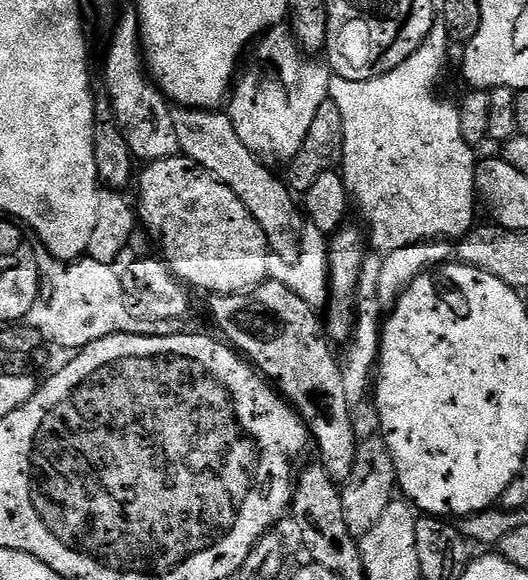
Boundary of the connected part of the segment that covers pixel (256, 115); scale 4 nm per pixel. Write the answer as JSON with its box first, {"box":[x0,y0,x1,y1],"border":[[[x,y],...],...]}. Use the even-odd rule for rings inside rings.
{"box":[226,25,478,255],"border":[[[437,25],[397,69],[364,82],[336,79],[337,87],[332,88],[331,68],[302,51],[294,73],[276,73],[266,79],[268,91],[257,88],[258,77],[243,72],[227,100],[226,114],[253,154],[281,155],[291,161],[310,133],[314,113],[330,100],[342,116],[340,172],[364,219],[369,246],[385,255],[431,240],[456,241],[476,225],[478,161],[473,146],[462,137],[459,108],[440,99],[434,89],[446,67],[448,43],[447,27]]]}

